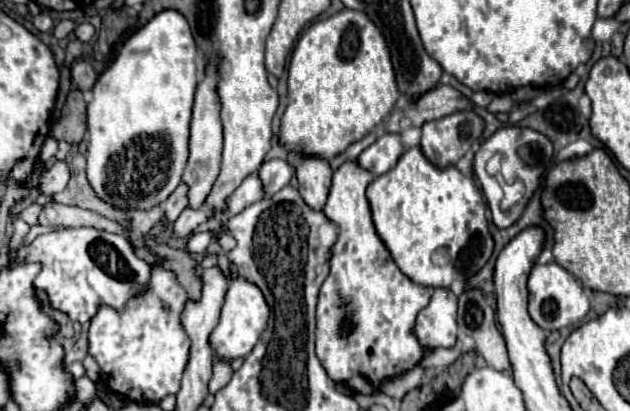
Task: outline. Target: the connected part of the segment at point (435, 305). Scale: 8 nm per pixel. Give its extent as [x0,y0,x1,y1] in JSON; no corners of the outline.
[415,288,457,348]

